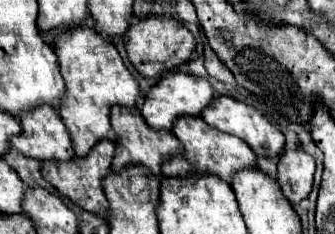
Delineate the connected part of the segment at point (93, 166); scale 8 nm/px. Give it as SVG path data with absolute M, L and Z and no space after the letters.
M100 139L100 143L94 145L94 151L90 151L90 155L86 155L86 159L70 159L70 163L42 163L42 177L52 183L64 197L68 197L72 203L80 205L86 211L92 211L96 215L108 217L108 201L106 195L102 191L102 179L108 175L110 171L110 163L114 157L114 141L104 141Z

